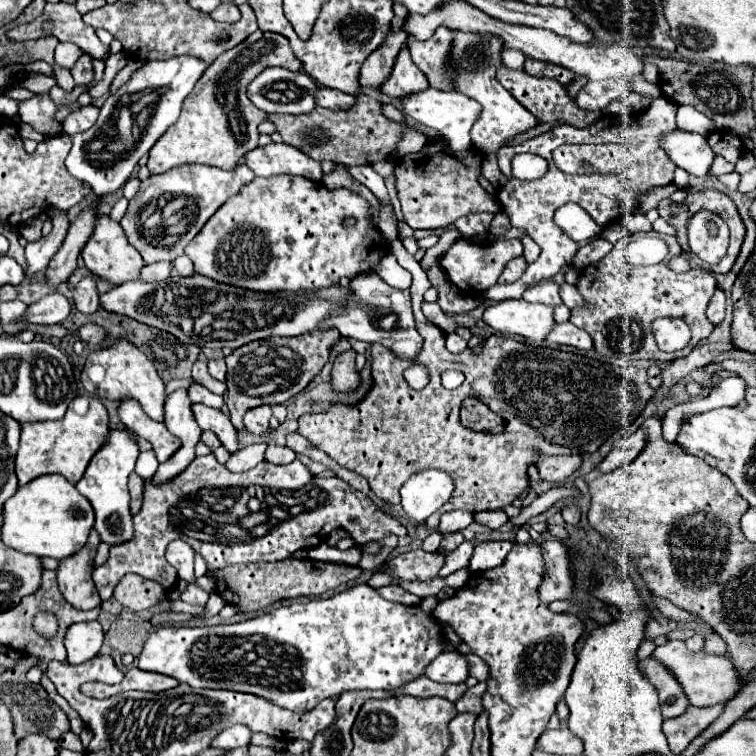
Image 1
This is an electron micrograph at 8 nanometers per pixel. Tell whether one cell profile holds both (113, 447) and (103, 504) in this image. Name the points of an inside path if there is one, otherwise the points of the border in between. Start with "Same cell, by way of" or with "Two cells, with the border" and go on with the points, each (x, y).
Same cell, by way of (113, 476)

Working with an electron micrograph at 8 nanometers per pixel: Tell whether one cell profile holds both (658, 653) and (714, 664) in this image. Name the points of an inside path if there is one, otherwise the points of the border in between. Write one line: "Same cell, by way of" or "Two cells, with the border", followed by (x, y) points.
Same cell, by way of (686, 667)

